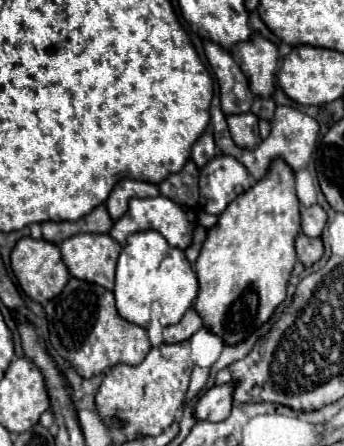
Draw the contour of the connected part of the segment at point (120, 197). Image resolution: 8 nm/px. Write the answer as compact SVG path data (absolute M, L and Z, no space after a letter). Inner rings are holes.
M121 179L109 199L107 199L107 211L111 215L111 219L119 219L125 209L127 209L127 203L131 197L157 197L159 195L159 187L153 185L153 183L147 183L147 181L137 181L137 179Z

